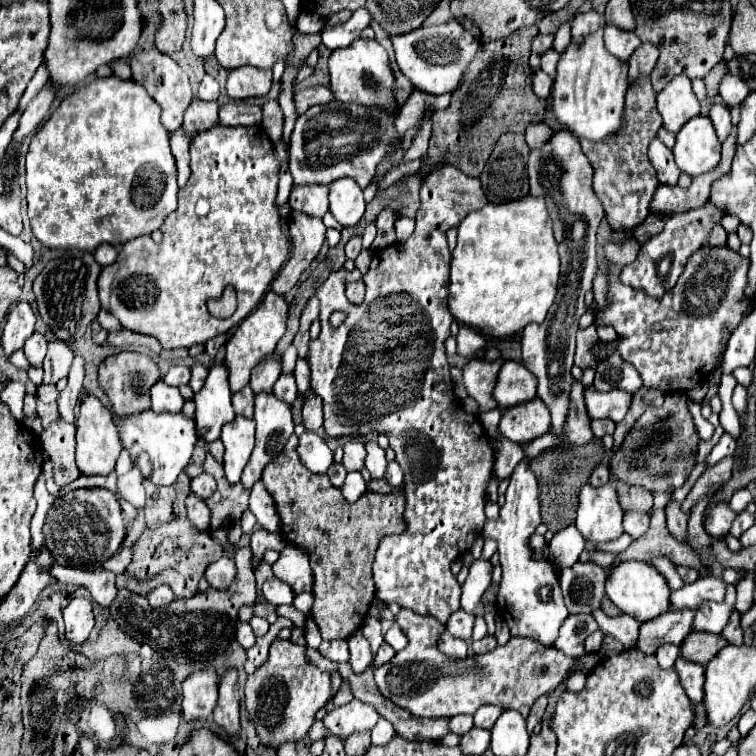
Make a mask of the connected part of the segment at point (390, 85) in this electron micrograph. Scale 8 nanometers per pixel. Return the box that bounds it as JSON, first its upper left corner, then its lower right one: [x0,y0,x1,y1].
[330,39,394,109]

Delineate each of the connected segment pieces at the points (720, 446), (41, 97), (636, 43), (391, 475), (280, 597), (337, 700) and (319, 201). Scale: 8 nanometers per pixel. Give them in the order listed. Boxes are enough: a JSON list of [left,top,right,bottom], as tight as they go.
[[704,433,736,469],[12,85,56,141],[604,25,640,59],[384,461,404,487],[262,579,294,607],[332,681,354,707],[290,185,328,215]]

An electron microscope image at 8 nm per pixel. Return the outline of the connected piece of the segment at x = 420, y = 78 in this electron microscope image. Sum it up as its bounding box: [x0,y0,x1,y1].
[388,19,480,93]

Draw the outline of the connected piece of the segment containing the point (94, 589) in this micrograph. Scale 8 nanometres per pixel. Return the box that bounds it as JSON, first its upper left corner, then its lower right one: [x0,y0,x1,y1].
[41,563,116,607]

